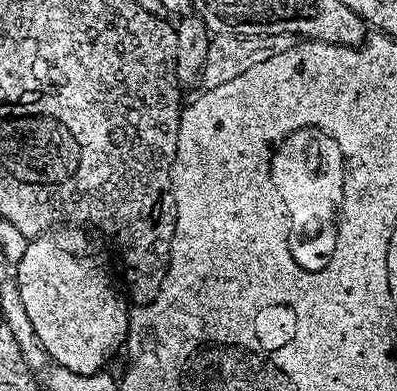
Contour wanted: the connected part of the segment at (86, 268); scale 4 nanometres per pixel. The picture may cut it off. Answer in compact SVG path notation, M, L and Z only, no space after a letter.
M58 226L58 227L55 227L53 230L47 230L47 231L43 232L41 236L33 237L33 239L31 239L29 241L29 243L27 243L26 249L24 250L24 254L22 256L17 257L17 260L16 260L16 264L18 264L18 276L16 275L16 283L18 285L18 293L20 294L20 298L24 302L24 310L28 310L28 318L32 318L32 326L34 327L34 333L36 335L38 335L38 341L42 343L43 353L45 353L45 355L47 357L49 357L49 359L51 356L51 358L55 360L55 361L53 361L53 363L55 365L57 365L57 367L67 368L70 371L74 371L76 375L92 375L94 372L103 371L103 369L105 369L107 367L107 365L105 365L106 359L108 359L109 356L112 355L113 352L116 351L117 348L121 346L121 344L123 347L124 341L127 339L127 336L128 336L128 308L127 308L127 305L125 305L125 306L122 305L123 297L120 295L120 292L119 292L120 297L118 297L118 292L116 289L114 289L114 280L112 277L110 277L109 270L106 269L105 254L102 252L98 252L97 246L94 245L92 241L90 241L89 235L91 236L91 233L89 231L87 231L87 229L85 227L82 227L82 226Z

